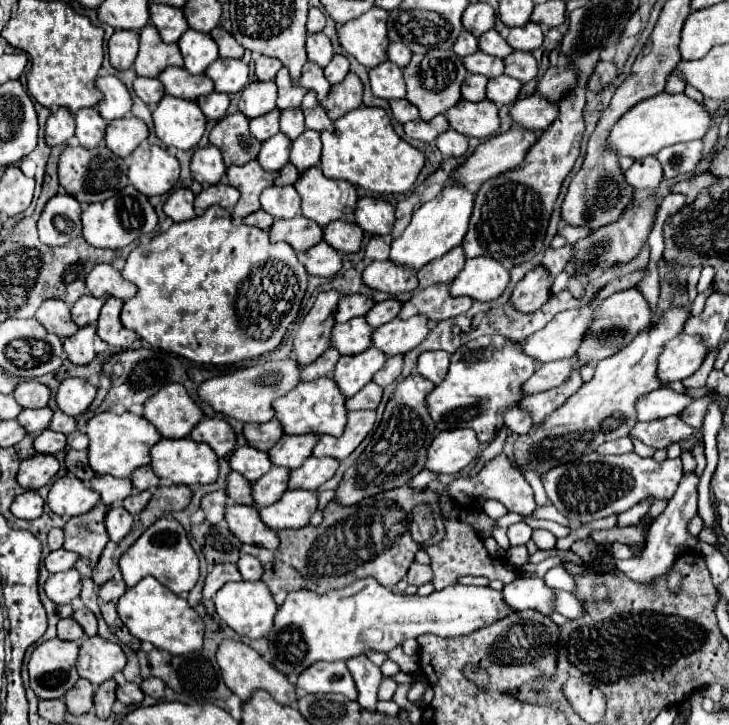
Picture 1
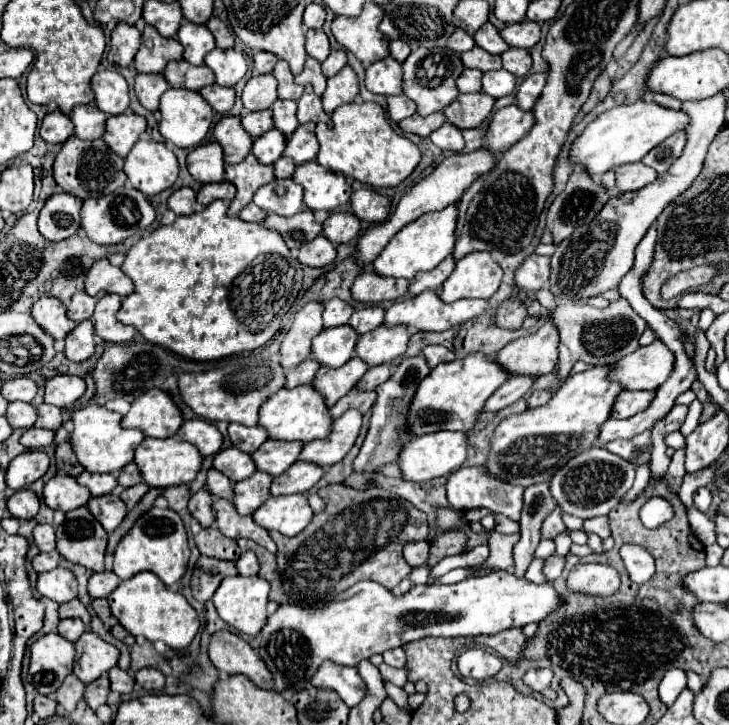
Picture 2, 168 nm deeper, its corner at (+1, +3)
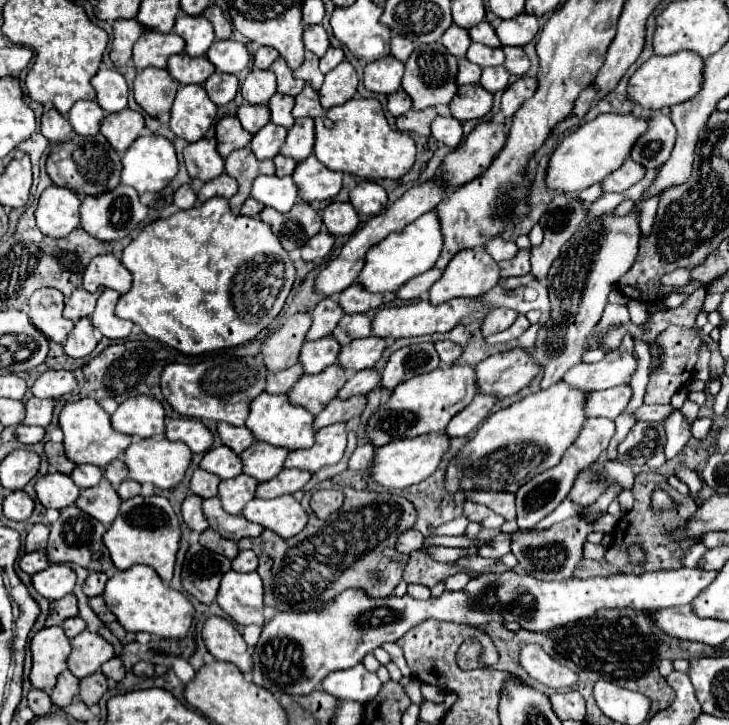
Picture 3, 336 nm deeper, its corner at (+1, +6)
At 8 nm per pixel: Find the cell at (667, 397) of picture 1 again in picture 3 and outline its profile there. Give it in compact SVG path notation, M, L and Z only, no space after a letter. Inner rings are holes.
M615 386L599 392L589 392L585 398L587 418L609 418L615 420L631 400L631 386Z

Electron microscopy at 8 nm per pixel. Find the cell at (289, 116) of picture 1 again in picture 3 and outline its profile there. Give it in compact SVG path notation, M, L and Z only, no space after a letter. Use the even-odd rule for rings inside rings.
M275 92L275 94L269 98L271 122L281 124L281 126L285 126L285 128L291 128L291 126L293 126L293 114L291 114L293 102L295 102L295 100L293 100L291 96L283 96L283 94Z

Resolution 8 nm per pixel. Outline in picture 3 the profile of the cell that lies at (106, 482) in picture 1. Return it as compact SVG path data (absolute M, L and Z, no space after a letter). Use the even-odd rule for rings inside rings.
M77 464L75 470L71 472L71 480L79 486L79 488L91 488L97 486L97 482L103 478L101 468L93 466L93 464Z

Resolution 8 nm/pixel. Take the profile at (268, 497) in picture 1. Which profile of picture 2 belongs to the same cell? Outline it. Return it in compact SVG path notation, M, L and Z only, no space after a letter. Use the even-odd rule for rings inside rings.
M253 473L251 477L235 483L235 497L233 503L241 515L251 515L255 513L269 497L269 487L271 487L273 477L269 473Z

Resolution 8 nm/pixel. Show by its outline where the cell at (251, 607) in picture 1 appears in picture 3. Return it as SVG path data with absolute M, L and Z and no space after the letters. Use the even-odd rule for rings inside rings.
M229 570L221 580L217 604L241 626L263 624L263 582L259 574Z

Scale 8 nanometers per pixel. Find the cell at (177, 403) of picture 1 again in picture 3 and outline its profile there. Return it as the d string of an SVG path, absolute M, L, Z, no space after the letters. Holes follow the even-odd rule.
M153 396L127 398L111 416L115 432L135 438L161 438L165 434L165 410Z

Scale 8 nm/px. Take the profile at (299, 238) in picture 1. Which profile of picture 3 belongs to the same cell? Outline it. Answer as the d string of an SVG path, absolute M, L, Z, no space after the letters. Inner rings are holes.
M299 200L289 212L281 214L275 208L263 208L261 220L271 224L273 234L279 238L287 252L301 248L311 236L315 236L321 226L321 214L311 208L309 202Z

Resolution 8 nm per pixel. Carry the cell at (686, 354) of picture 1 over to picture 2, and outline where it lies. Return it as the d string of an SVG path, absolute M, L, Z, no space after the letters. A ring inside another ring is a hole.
M655 339L647 347L639 347L629 357L623 357L613 365L613 381L625 385L625 389L659 389L673 371L673 353L661 339Z

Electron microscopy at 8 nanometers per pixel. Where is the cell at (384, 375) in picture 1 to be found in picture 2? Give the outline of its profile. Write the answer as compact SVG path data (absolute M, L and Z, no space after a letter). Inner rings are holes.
M377 365L377 367L369 367L369 371L361 377L361 381L357 383L357 389L377 389L381 383L385 383L391 377L391 369L389 365Z

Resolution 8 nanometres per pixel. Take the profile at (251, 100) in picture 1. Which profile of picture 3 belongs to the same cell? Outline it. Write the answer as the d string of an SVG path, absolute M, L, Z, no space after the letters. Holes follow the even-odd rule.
M253 68L241 84L241 94L249 104L267 104L267 98L275 94L275 74Z

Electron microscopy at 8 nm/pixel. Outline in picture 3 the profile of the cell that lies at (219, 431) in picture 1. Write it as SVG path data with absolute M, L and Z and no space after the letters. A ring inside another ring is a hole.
M177 418L165 422L165 438L171 442L185 442L191 452L207 452L213 444L213 434L201 420Z

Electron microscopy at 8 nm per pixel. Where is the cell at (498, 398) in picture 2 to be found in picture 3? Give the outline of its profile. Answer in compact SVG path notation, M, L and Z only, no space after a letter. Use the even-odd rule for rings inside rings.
M477 394L477 398L473 398L473 402L461 410L459 414L455 414L449 422L449 426L445 428L445 434L449 438L455 438L455 436L467 436L469 432L473 432L491 412L493 404L497 400L491 398L491 396L483 396L483 394Z

